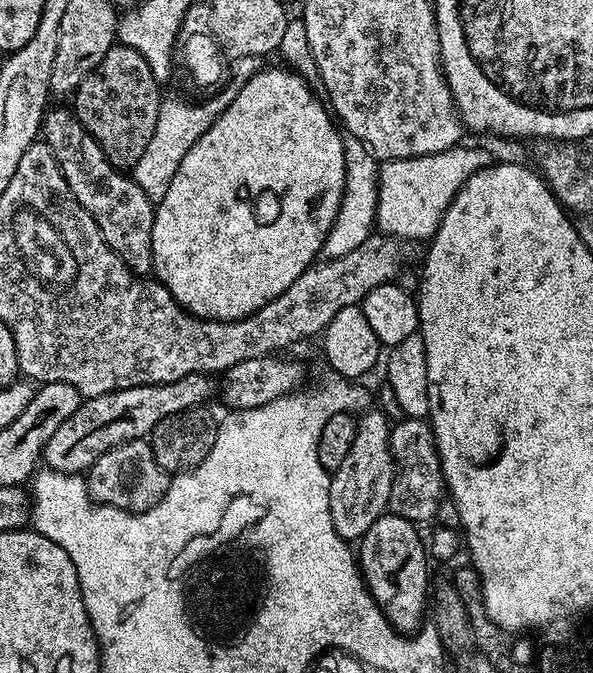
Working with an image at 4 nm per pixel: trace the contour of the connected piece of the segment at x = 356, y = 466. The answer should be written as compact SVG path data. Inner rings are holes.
M368 410L356 421L354 446L346 454L346 462L338 471L331 473L330 518L334 518L334 530L342 539L358 542L374 526L378 517L385 515L392 489L392 480L396 477L396 462L392 459L390 446L390 420L380 412Z

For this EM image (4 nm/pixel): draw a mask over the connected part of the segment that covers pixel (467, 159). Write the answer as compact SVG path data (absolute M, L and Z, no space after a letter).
M457 146L450 150L442 150L438 154L426 154L418 158L383 161L379 165L376 177L378 182L376 228L383 235L401 242L431 241L458 190L474 173L493 163L492 153L487 152L483 146L464 147Z

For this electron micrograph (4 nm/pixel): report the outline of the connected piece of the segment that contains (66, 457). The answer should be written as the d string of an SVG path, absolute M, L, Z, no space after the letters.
M203 372L186 374L186 378L165 384L143 384L110 394L89 396L74 414L70 414L70 418L66 418L66 422L62 422L62 426L58 426L58 430L54 430L54 434L50 434L50 442L44 447L43 463L59 472L87 473L106 450L114 450L114 446L122 446L122 442L151 437L162 418L207 405L211 396L213 399L214 380Z

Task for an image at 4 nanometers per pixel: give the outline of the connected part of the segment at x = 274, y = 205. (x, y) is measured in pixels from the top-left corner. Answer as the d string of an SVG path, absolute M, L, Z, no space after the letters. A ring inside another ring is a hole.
M284 66L279 67L261 67L250 78L250 82L246 82L242 90L238 90L238 98L234 98L234 102L230 102L230 106L222 110L210 130L206 130L206 134L202 134L202 138L198 138L198 142L190 146L186 158L182 158L182 166L178 166L178 174L174 174L166 194L154 208L156 217L152 231L152 272L155 279L168 287L170 294L184 309L203 320L241 320L262 310L262 306L274 302L274 298L278 298L278 294L282 294L282 290L286 290L286 286L290 286L294 278L298 278L317 263L324 250L326 234L338 214L338 206L344 193L345 137L337 121L330 115L325 101L321 97L320 101L312 93L315 91L310 85L298 73Z

